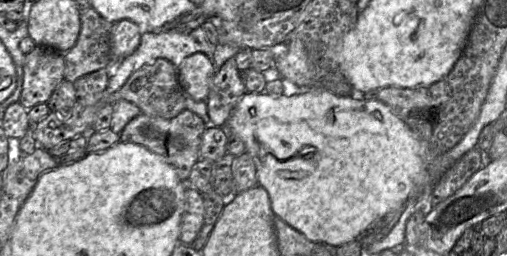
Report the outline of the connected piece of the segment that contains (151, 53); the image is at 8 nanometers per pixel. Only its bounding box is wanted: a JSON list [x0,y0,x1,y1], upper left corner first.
[107,26,240,92]

